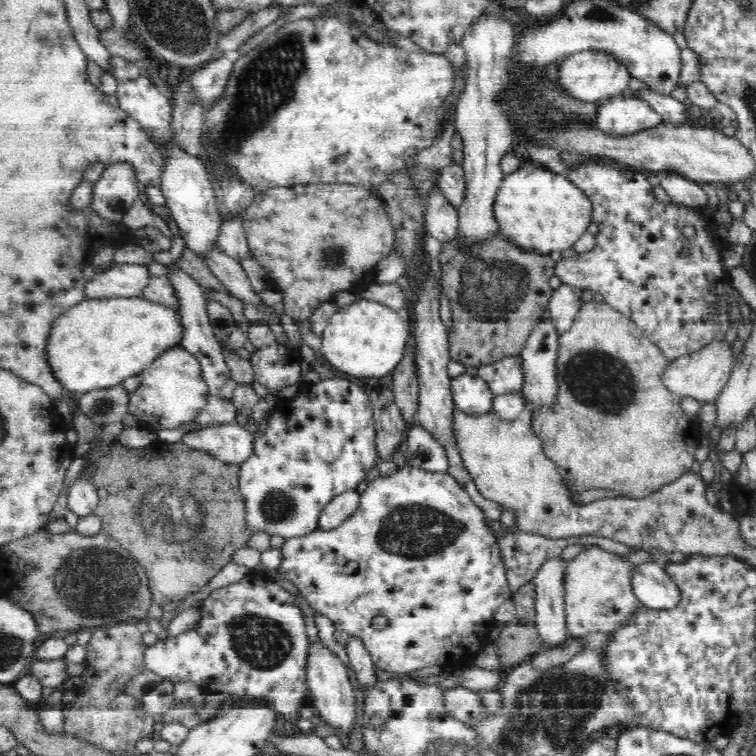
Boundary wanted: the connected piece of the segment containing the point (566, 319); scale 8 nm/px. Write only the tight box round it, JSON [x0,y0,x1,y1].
[547,283,583,335]

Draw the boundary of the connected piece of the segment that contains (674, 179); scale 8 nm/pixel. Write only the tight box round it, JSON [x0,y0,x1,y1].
[660,174,710,210]

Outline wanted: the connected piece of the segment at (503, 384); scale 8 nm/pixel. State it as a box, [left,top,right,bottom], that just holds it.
[477,356,524,396]

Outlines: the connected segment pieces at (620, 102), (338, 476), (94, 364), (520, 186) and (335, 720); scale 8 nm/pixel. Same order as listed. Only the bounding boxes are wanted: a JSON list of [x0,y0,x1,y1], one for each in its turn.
[[595,94,663,137],[238,378,377,539],[45,296,184,394],[493,162,592,255],[306,642,356,736]]

